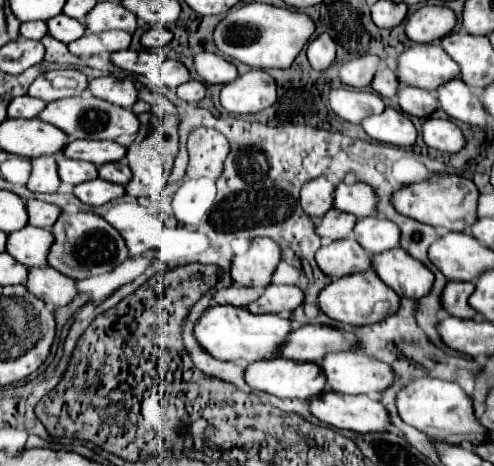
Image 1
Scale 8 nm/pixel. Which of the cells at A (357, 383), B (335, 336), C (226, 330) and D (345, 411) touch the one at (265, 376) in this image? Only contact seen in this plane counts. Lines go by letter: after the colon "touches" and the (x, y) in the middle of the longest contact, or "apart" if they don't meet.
A: touches (322, 375)
B: touches (296, 360)
C: touches (259, 359)
D: touches (318, 394)

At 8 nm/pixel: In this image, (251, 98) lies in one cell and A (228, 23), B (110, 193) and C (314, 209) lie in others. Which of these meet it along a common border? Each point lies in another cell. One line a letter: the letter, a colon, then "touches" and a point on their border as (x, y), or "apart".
A: touches (258, 69)
B: apart
C: apart

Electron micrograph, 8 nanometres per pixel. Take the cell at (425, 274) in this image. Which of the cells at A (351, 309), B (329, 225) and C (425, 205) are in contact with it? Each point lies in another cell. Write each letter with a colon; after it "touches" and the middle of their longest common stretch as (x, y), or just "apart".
A: touches (385, 283)
B: apart
C: apart

